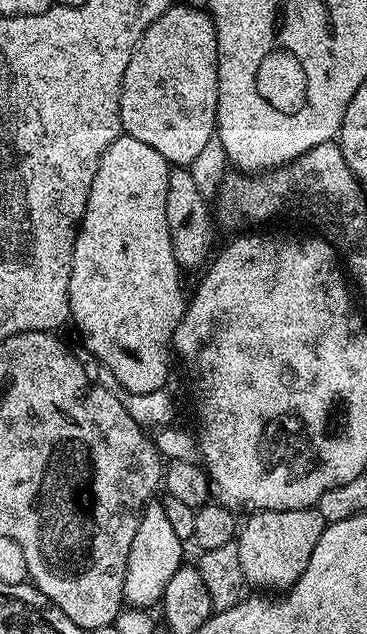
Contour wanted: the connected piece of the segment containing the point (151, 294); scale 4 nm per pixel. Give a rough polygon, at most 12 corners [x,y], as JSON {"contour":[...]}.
{"contour":[[102,154],[69,315],[131,394],[168,385],[185,313],[171,165]]}

